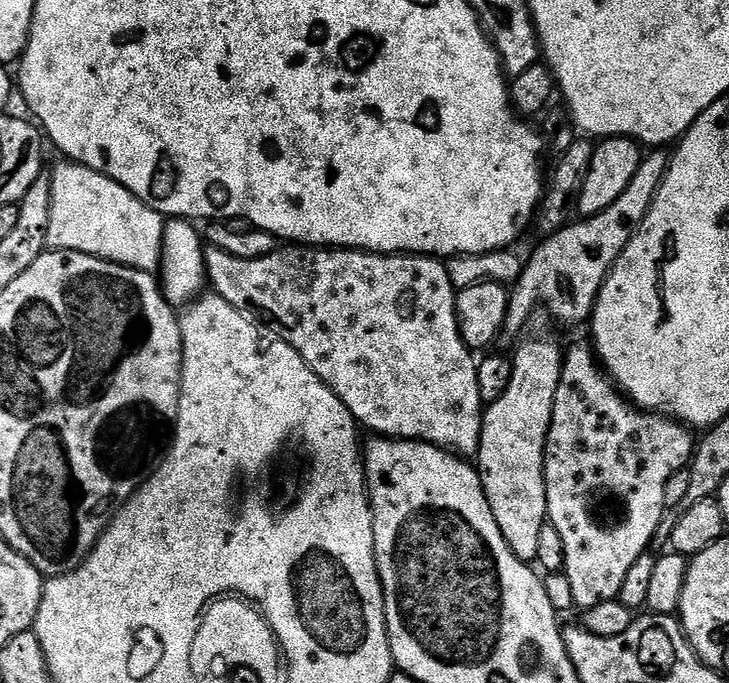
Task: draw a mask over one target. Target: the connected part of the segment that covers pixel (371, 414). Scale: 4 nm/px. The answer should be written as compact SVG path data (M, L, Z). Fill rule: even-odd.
M280 246L275 252L266 254L262 258L238 258L234 254L226 254L222 250L209 247L204 254L204 270L206 273L207 283L210 285L211 291L217 296L226 298L226 302L230 302L230 306L234 306L242 313L251 313L253 317L264 315L274 327L277 328L279 339L284 340L290 346L294 346L294 350L298 350L298 354L302 354L302 358L306 362L306 366L310 366L310 370L314 370L314 374L318 374L318 378L324 381L326 386L330 386L330 390L334 390L334 394L338 394L338 398L342 398L342 402L346 406L346 410L350 410L350 414L355 418L357 425L366 427L380 438L395 438L398 440L423 440L425 444L436 444L440 448L447 448L449 452L455 452L461 458L472 458L480 451L480 431L484 425L484 410L486 405L481 402L478 394L478 374L476 366L478 363L473 349L466 346L464 339L460 337L460 327L458 326L458 318L456 317L456 293L457 289L453 287L451 279L448 277L445 265L439 259L431 256L421 256L419 254L377 254L374 252L366 252L363 250L349 250L347 248L332 248L329 250L324 246Z

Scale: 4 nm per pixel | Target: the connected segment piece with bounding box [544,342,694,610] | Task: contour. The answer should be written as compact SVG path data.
M591 343L576 344L572 349L567 349L564 352L564 365L562 366L562 374L558 378L558 390L554 394L554 410L550 418L550 426L548 427L548 437L546 438L546 446L544 447L544 485L546 486L546 502L548 503L548 520L554 526L554 530L558 530L558 534L562 534L562 546L566 546L566 558L564 559L564 572L570 578L570 587L574 590L574 602L576 608L583 610L585 608L593 608L598 606L598 602L606 602L607 600L615 600L619 597L622 590L622 582L626 582L626 574L630 570L630 566L634 566L634 562L638 562L638 558L645 555L649 551L648 543L651 545L656 539L656 531L660 525L660 520L666 511L664 507L664 495L666 494L666 482L670 482L670 478L675 472L683 472L687 469L694 451L694 436L685 425L681 424L679 420L669 420L666 416L658 416L654 412L645 412L643 408L637 408L615 384L612 383L607 372L604 371Z

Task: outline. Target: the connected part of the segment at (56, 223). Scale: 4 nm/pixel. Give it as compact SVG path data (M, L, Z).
M63 163L50 172L52 193L47 247L90 254L140 272L155 273L164 245L165 217L103 172L95 172L84 164Z

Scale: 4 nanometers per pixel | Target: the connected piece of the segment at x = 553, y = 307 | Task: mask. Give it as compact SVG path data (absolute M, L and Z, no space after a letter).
M667 151L649 152L652 153L649 156L647 153L641 159L638 174L634 174L630 186L626 186L614 206L602 210L602 214L597 216L585 216L565 224L557 232L551 233L545 239L548 240L545 244L538 245L532 257L527 257L508 298L508 313L504 323L507 335L519 337L519 332L539 308L545 308L560 324L580 324L583 320L585 323L591 317L605 278L630 238L640 229L668 169L670 156Z

